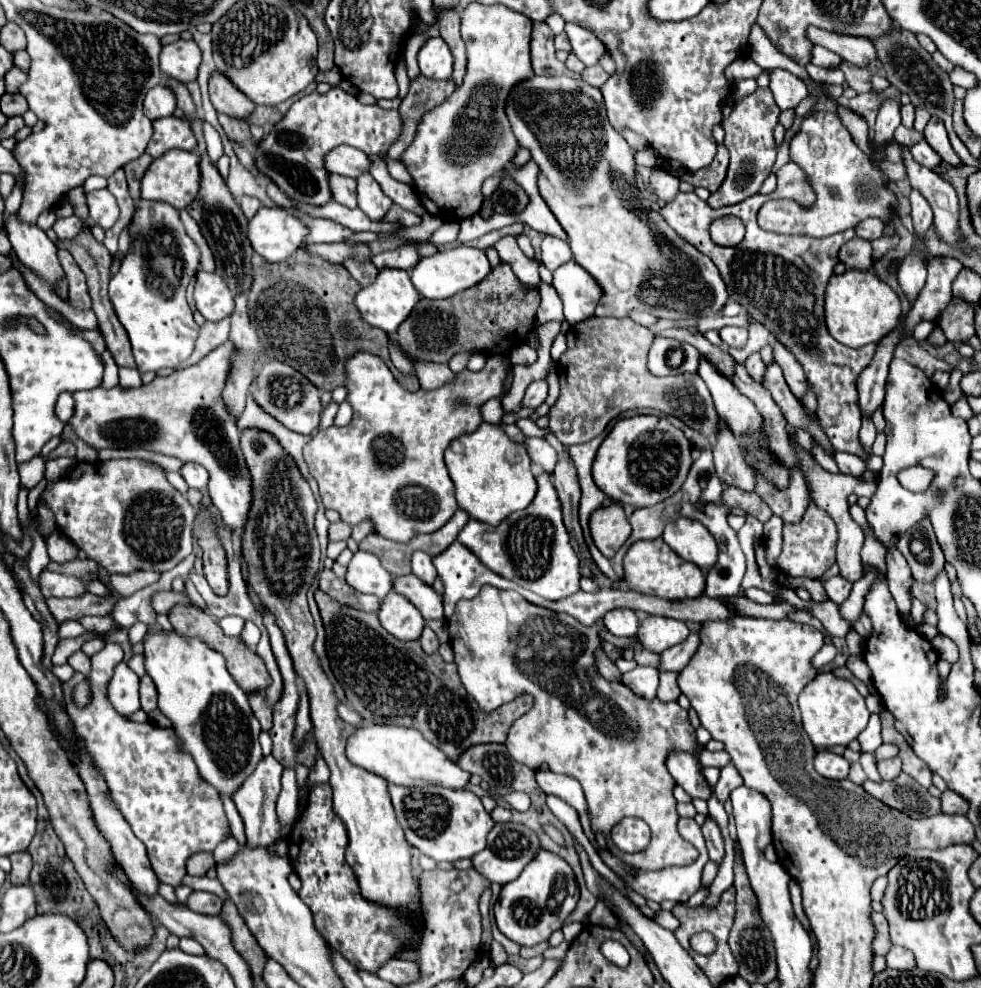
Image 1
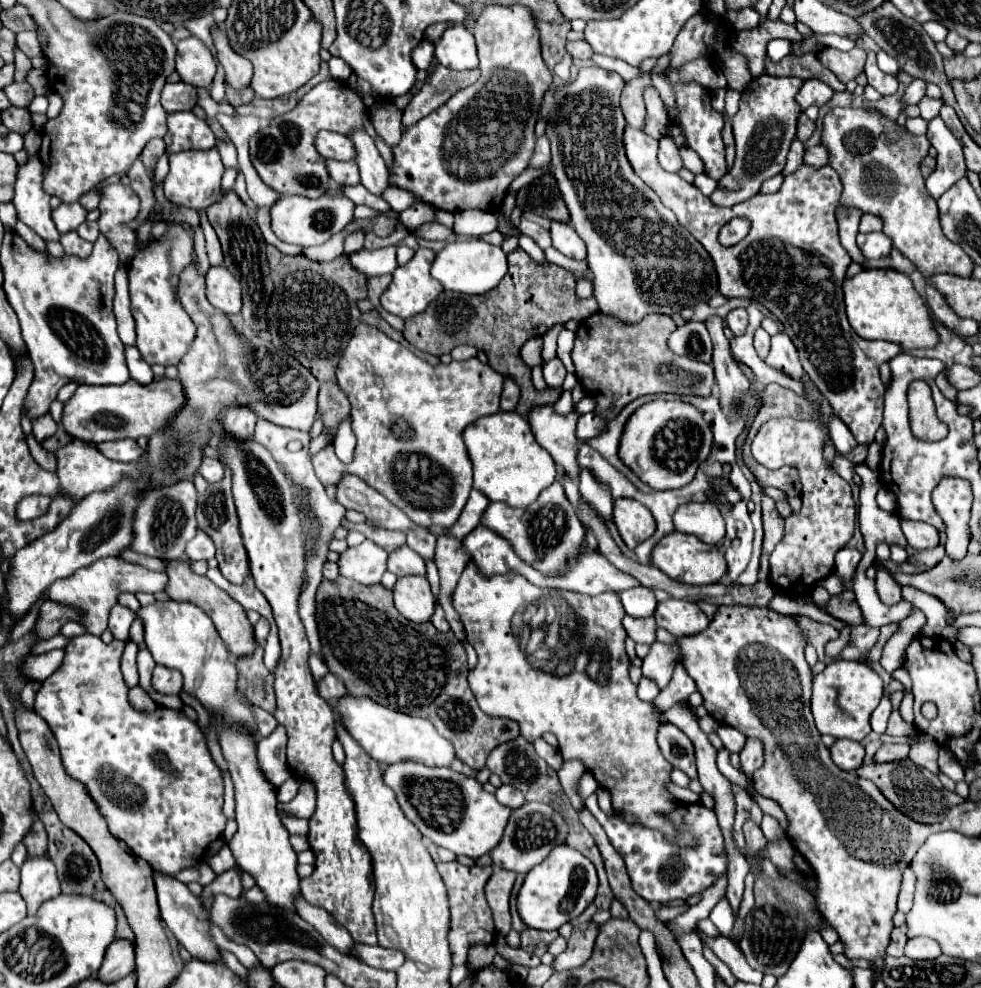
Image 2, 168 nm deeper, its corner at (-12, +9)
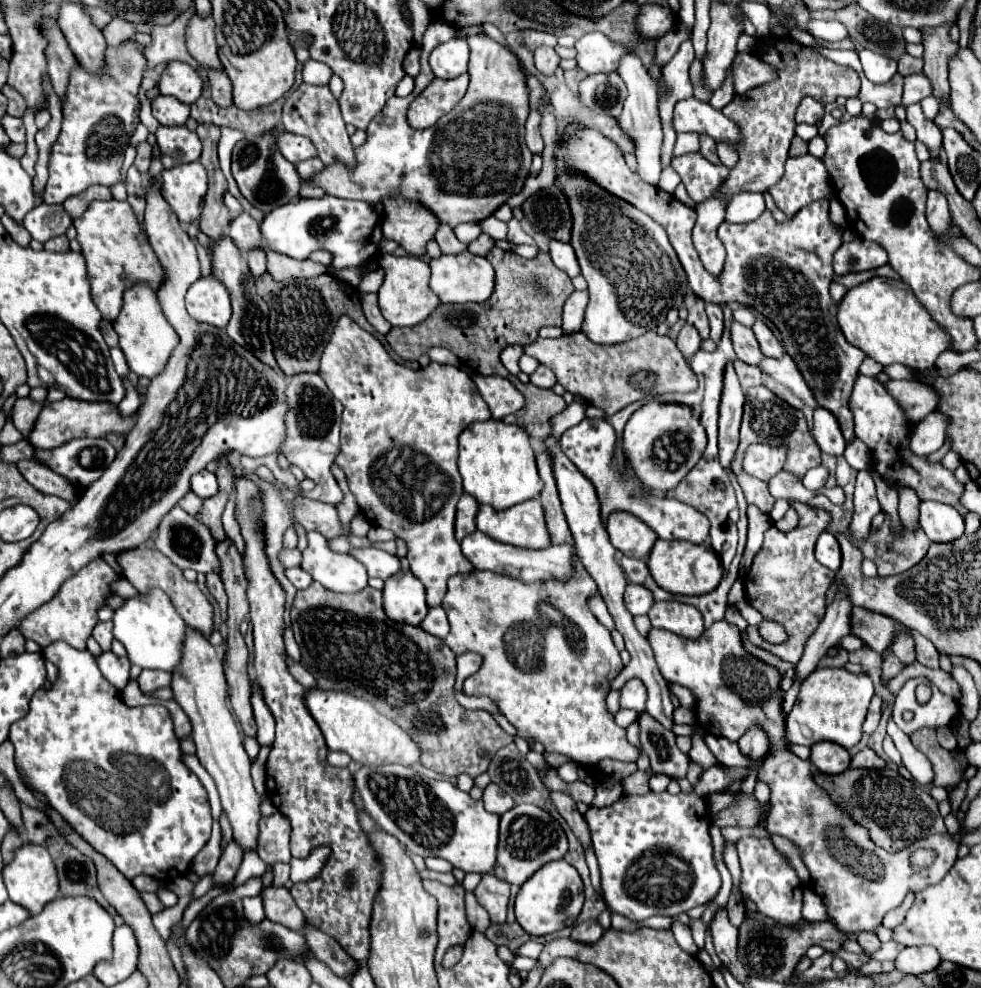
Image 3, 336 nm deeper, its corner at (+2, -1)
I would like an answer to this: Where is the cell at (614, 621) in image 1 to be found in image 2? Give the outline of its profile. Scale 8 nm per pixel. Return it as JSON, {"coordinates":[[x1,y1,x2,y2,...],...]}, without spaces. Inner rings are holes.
{"coordinates":[[636,587,636,589,622,591,620,601,624,605,626,615,636,617,636,619,650,617,656,609,656,597,654,597,652,589,648,589,648,587]]}

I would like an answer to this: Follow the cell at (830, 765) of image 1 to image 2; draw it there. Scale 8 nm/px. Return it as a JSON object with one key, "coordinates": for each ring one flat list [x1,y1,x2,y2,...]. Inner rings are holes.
{"coordinates":[[838,739,830,747,830,753,832,753,832,761,844,771,856,771,864,759,864,747,856,741,850,741,850,739,848,741]]}

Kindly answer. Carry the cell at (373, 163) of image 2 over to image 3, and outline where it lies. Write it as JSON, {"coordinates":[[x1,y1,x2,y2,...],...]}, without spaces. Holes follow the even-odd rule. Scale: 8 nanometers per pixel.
{"coordinates":[[302,83,284,103,282,125,288,133,308,137,314,143,318,157,322,159,324,165,330,165,330,161,336,161,336,159,346,161,348,165,354,163,354,147,352,147,350,137,346,133,346,125,344,125,342,113,340,113,340,105,338,105,338,99,332,95,328,85,316,87,316,85]]}

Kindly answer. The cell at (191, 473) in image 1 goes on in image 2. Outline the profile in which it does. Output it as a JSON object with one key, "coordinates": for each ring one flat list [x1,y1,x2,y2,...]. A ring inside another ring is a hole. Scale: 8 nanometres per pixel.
{"coordinates":[[206,457,206,459,202,459,202,465,200,465,198,473,200,473,208,483,216,483,216,481,222,479,222,475,224,475,224,467,222,467,222,463,220,463,218,459,210,459,210,457]]}

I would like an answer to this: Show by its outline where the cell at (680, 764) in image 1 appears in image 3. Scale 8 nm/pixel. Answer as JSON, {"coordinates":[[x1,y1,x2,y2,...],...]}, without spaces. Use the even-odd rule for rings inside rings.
{"coordinates":[[648,713,638,717,640,725,640,745,650,757,650,765,656,773,670,777,684,777,688,769,688,755,684,755,676,745,676,735,664,729]]}

